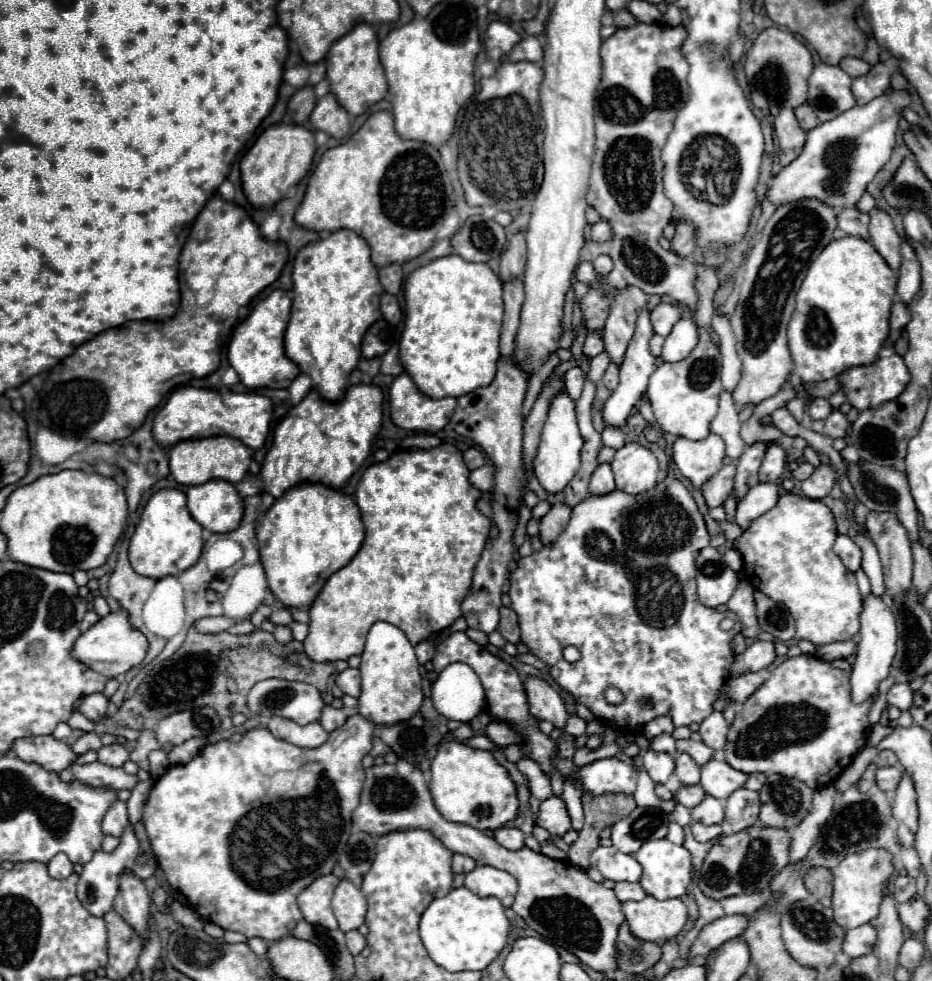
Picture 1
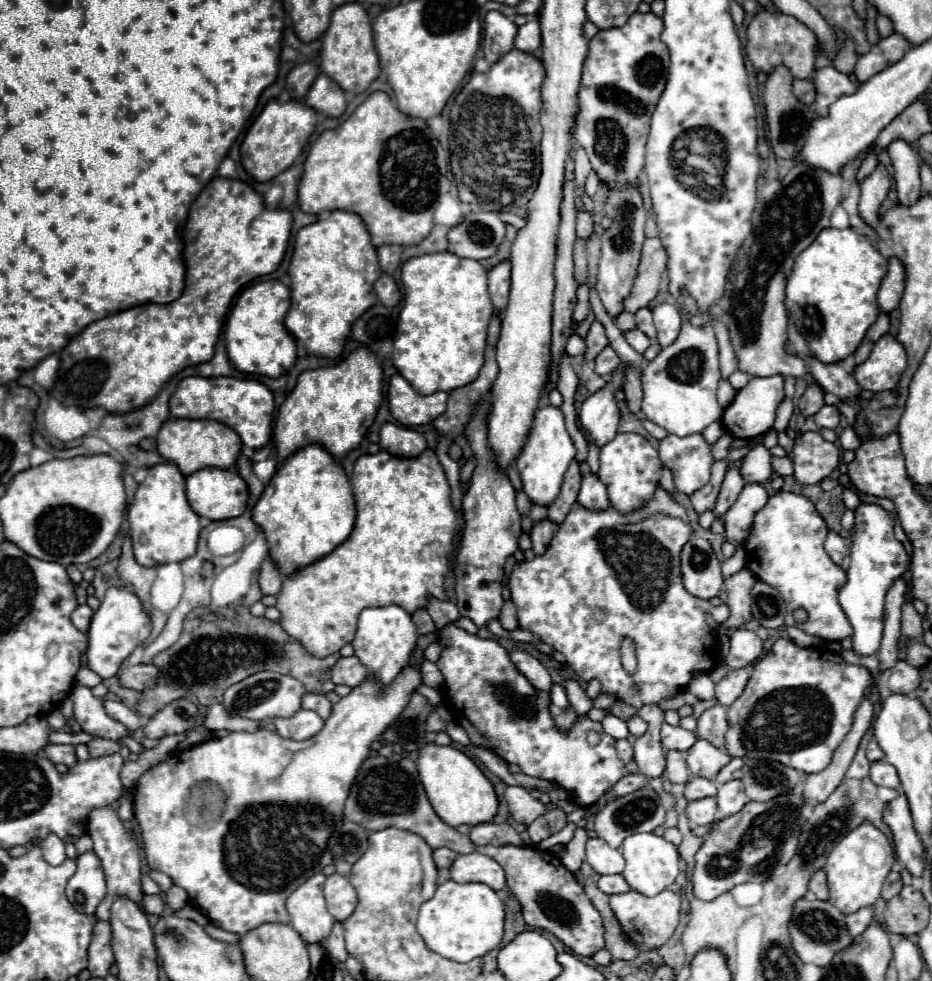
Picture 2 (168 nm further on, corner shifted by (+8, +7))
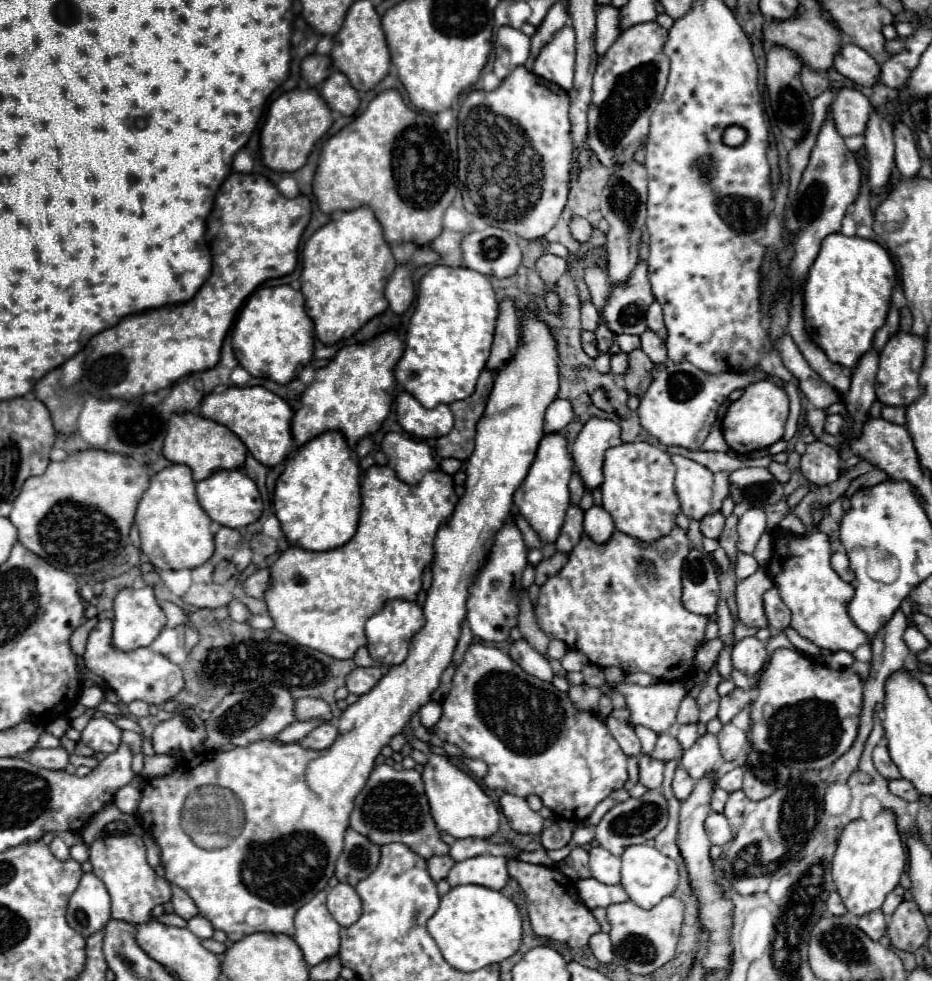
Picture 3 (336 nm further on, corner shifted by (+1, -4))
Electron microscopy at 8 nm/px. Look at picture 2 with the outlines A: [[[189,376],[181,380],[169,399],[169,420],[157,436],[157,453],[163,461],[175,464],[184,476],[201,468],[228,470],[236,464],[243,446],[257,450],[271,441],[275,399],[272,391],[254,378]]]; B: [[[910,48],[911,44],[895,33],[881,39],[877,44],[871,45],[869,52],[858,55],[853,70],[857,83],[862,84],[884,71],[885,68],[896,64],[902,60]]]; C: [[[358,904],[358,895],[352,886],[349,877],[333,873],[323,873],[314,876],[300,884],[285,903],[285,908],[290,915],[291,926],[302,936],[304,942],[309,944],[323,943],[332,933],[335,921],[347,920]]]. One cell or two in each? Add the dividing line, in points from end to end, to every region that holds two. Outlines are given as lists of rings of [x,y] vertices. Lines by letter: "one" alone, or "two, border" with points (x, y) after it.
A: two, border (169, 417), (216, 419), (231, 427), (243, 445)
B: one
C: two, border (327, 875), (323, 881), (322, 893), (327, 911), (335, 920)

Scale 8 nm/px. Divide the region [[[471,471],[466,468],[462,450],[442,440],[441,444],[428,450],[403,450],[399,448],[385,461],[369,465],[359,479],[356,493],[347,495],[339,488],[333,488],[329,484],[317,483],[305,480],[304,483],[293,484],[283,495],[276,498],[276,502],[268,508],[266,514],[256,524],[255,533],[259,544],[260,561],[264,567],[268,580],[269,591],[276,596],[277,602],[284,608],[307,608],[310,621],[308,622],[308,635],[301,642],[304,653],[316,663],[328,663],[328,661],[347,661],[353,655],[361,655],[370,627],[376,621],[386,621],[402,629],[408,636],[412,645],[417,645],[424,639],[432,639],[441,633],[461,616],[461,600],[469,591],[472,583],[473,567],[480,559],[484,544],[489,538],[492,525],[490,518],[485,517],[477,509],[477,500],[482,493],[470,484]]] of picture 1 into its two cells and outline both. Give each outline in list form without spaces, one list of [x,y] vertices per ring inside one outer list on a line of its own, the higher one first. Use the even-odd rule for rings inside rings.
[[[443,440],[440,445],[428,450],[403,450],[399,448],[399,450],[392,453],[382,463],[377,462],[367,467],[364,473],[362,473],[361,479],[359,479],[355,490],[356,493],[353,495],[361,511],[365,527],[364,542],[360,550],[352,557],[352,560],[328,578],[324,588],[320,590],[316,599],[307,608],[308,616],[310,617],[308,635],[306,635],[301,644],[305,655],[309,659],[312,659],[316,663],[328,663],[328,661],[333,662],[340,659],[347,661],[353,655],[361,655],[365,647],[368,631],[376,621],[386,621],[392,623],[392,625],[396,625],[396,627],[404,631],[410,643],[415,646],[419,641],[432,639],[447,627],[450,628],[456,619],[461,616],[461,600],[464,599],[465,594],[469,591],[472,583],[473,567],[476,566],[477,560],[480,559],[481,551],[484,550],[484,544],[486,544],[486,540],[489,538],[488,533],[492,525],[491,519],[485,517],[476,507],[477,500],[480,499],[482,493],[470,484],[470,473],[471,471],[466,468],[466,464],[464,463],[462,450],[458,450],[454,445],[448,444]]]
[[[305,480],[276,498],[255,533],[269,591],[284,608],[308,608],[328,578],[360,550],[365,527],[353,496],[329,484]]]

